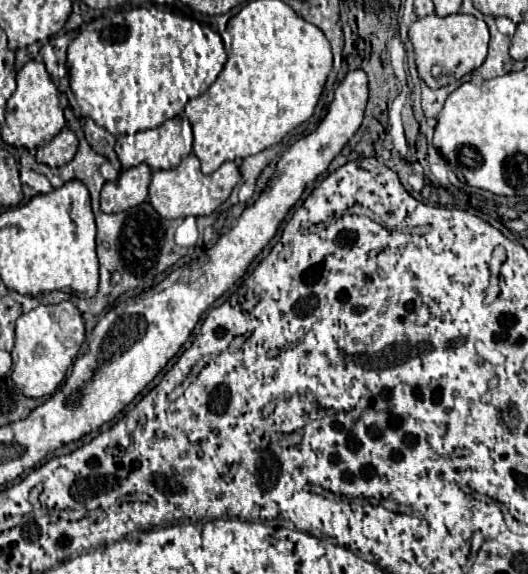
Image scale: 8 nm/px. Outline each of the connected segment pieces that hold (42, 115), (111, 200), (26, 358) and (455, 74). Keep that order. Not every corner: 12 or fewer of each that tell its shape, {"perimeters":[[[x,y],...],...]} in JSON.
{"perimeters":[[[43,62],[17,72],[1,136],[15,148],[49,144],[65,126]],[[151,168],[123,170],[105,182],[101,210],[111,214],[147,198]],[[73,302],[21,314],[13,382],[53,394],[85,340]],[[467,14],[409,28],[423,82],[437,90],[487,58],[489,30]]]}

